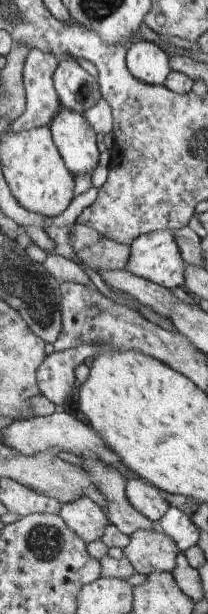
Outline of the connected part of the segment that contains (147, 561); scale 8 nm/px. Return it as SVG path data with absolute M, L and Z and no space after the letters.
M156 527L133 532L123 552L136 573L149 575L162 571L171 573L177 567L180 550L172 538Z

